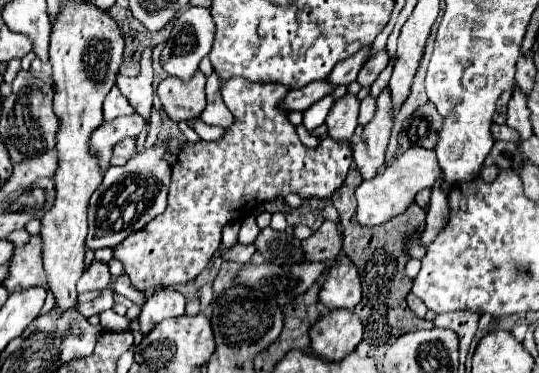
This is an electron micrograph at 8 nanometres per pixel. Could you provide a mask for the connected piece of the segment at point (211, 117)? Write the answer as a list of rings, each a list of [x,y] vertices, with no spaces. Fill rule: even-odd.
[[[215,74],[209,76],[207,80],[207,108],[199,116],[207,124],[217,124],[223,128],[229,128],[233,124],[233,114],[227,110],[227,106],[221,102],[221,92],[219,92],[219,78]]]

